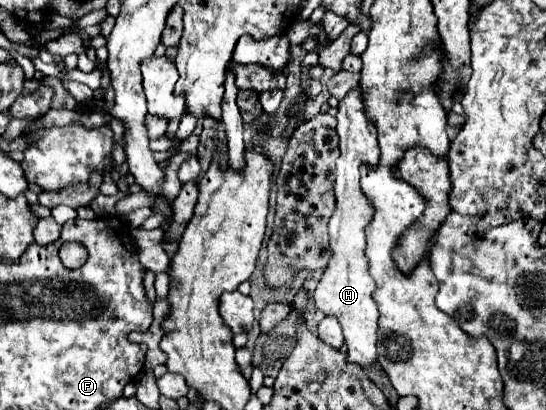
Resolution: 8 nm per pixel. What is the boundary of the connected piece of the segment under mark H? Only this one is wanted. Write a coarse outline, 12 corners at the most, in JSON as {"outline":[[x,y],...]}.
{"outline":[[353,89],[337,113],[331,261],[313,301],[345,333],[347,361],[377,365],[377,305],[359,165],[377,129]]}

